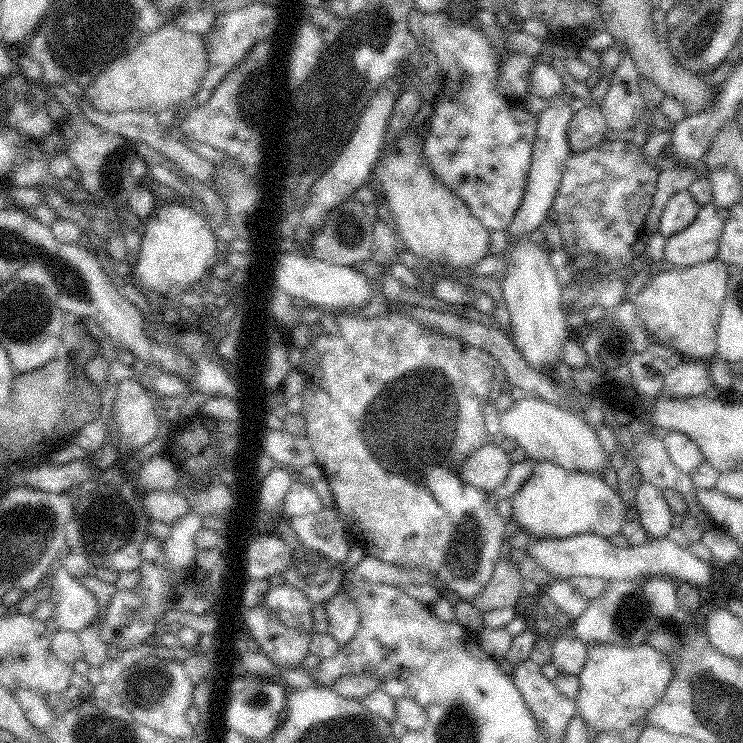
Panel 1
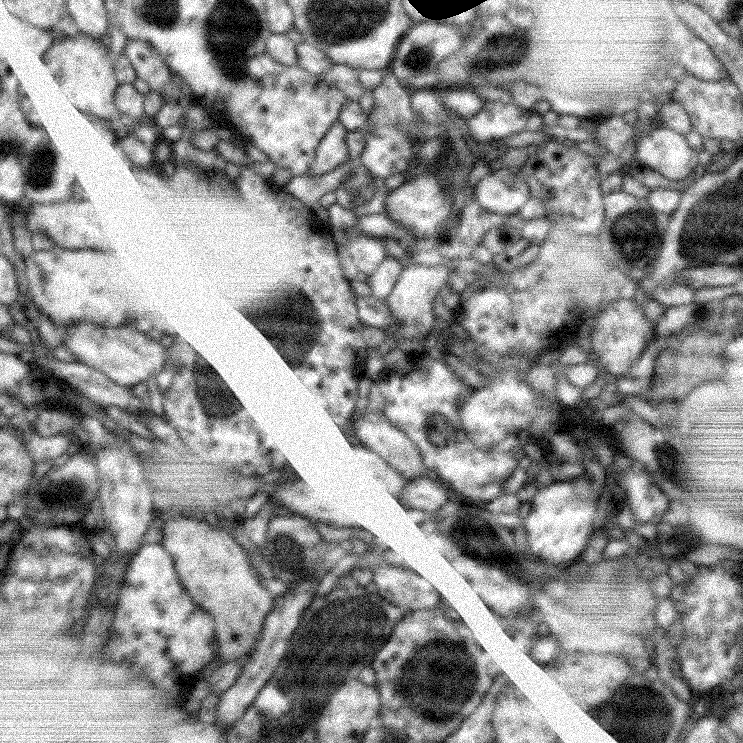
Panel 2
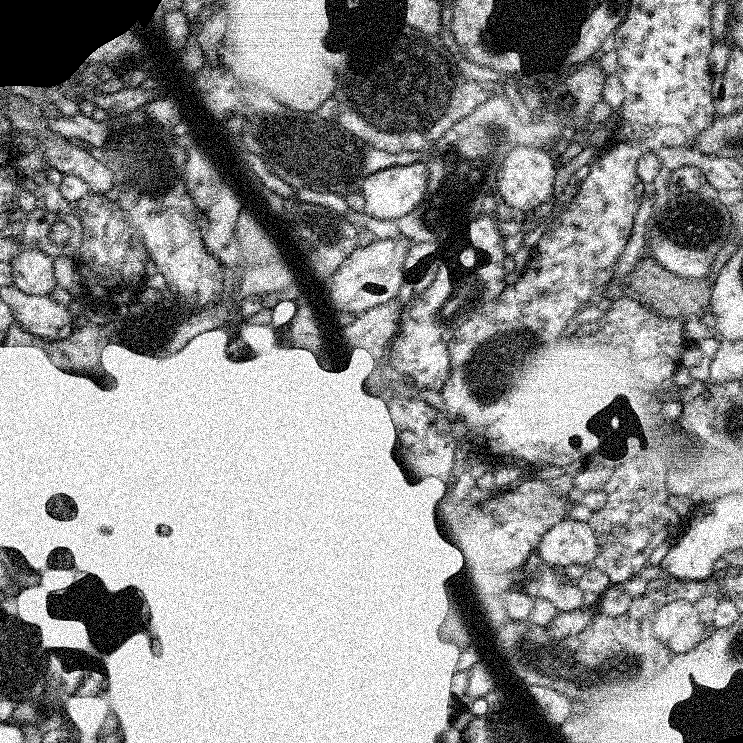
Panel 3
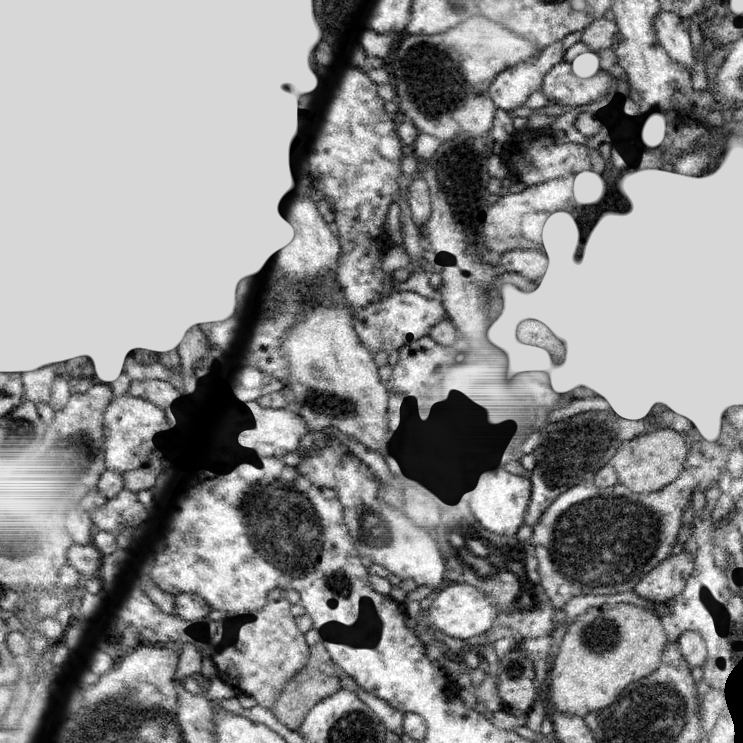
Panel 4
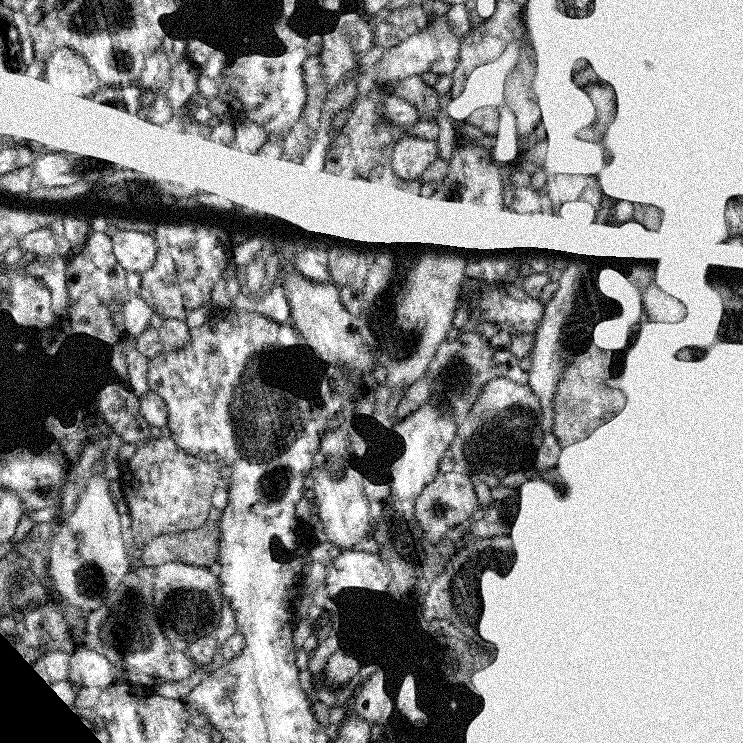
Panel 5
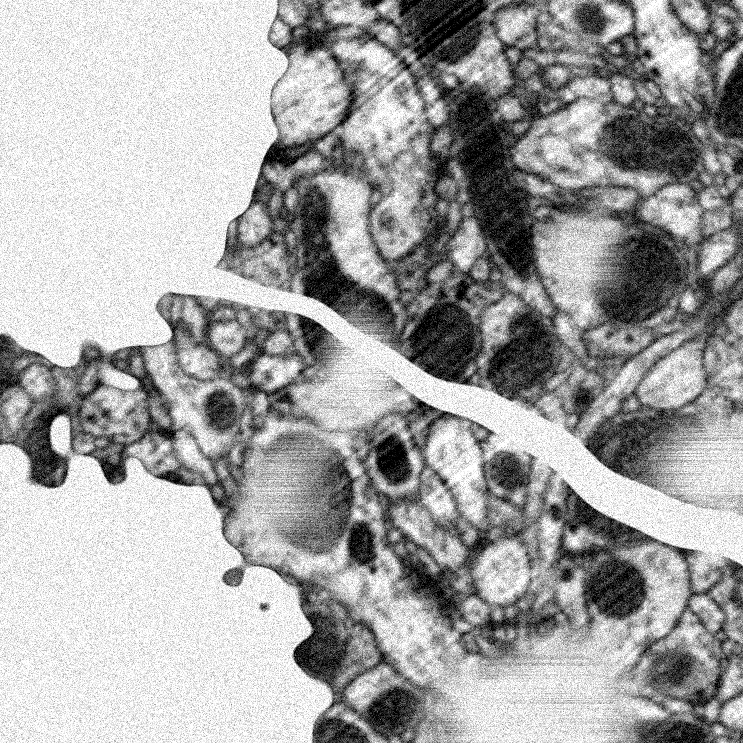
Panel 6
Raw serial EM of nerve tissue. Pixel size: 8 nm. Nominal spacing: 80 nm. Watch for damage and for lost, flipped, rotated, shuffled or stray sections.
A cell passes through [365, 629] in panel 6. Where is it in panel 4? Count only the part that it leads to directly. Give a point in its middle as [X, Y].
[319, 680]

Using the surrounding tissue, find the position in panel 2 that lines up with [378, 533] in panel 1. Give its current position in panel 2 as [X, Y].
[301, 227]

